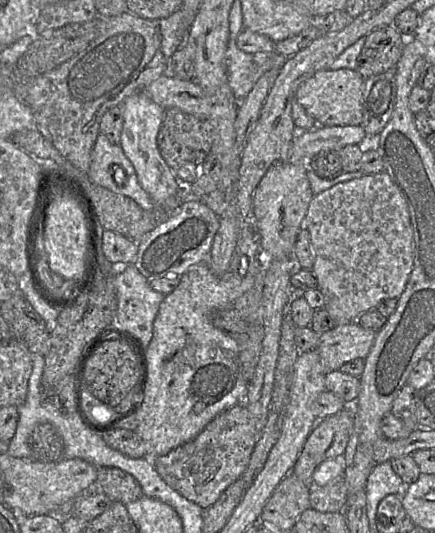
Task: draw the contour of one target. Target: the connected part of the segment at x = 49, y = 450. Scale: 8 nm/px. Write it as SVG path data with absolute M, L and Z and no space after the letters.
M41 423L34 427L29 435L30 457L23 458L38 462L56 462L64 459L64 442L57 429L50 423Z

